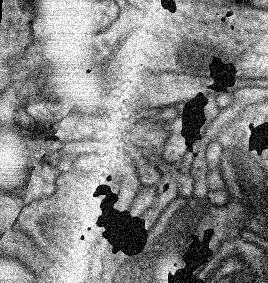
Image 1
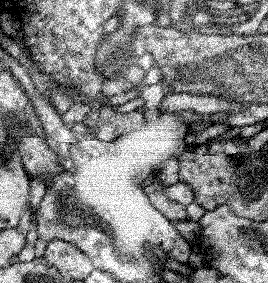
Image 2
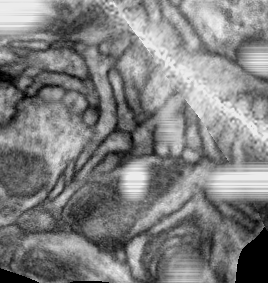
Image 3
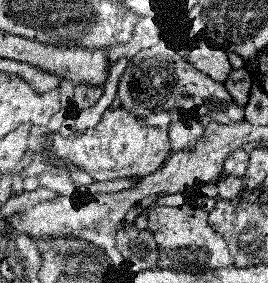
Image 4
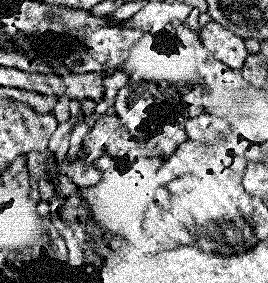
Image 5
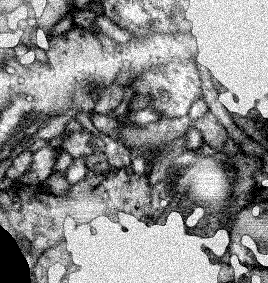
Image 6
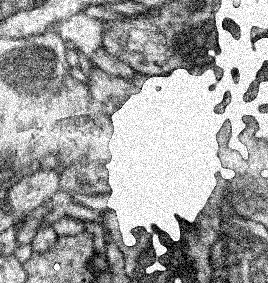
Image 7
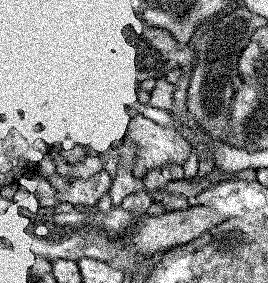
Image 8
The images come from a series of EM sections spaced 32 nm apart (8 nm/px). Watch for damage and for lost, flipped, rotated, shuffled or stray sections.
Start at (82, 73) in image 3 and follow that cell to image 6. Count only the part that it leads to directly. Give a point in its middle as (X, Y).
(80, 144)

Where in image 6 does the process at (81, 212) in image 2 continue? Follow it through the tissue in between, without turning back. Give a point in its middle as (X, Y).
(44, 116)

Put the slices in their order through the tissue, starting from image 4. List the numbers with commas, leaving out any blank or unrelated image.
4, 5, 7, 2, 1, 3, 8, 6

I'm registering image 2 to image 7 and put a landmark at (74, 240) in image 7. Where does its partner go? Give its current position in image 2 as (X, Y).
(186, 162)

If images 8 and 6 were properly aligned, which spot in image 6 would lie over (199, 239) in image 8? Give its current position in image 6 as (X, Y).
(160, 28)

